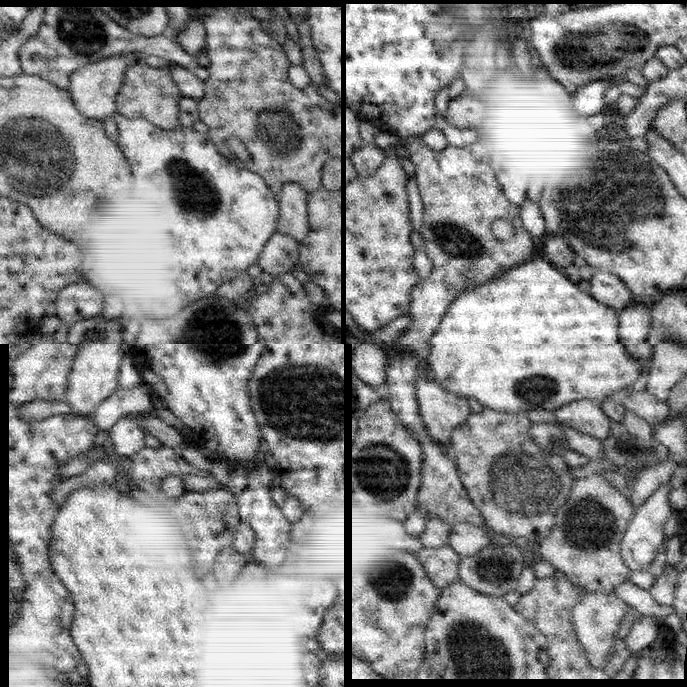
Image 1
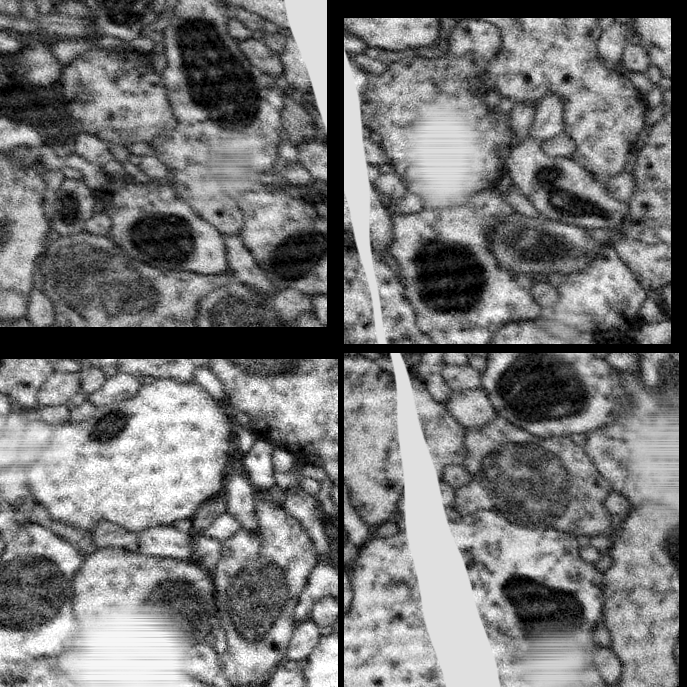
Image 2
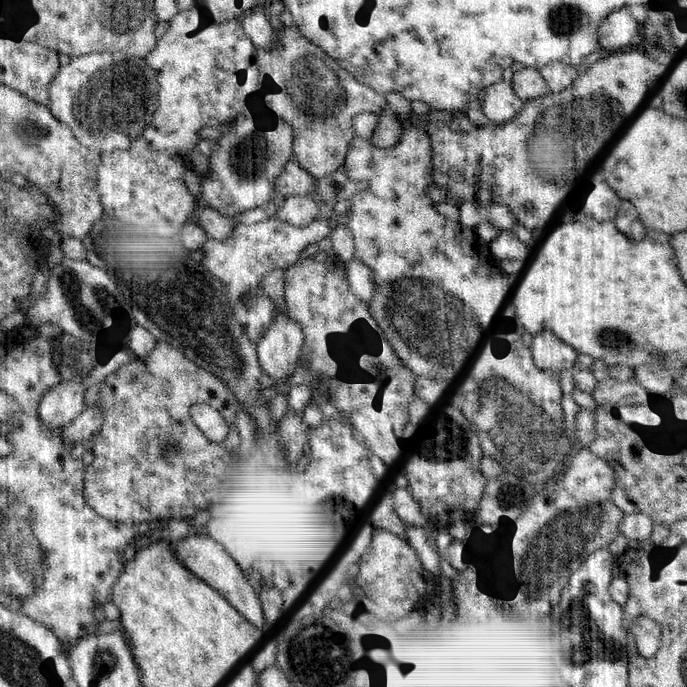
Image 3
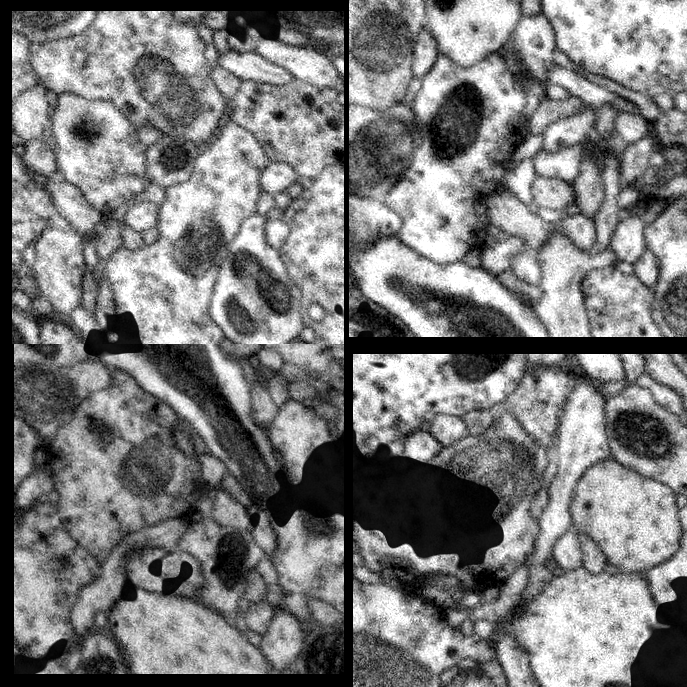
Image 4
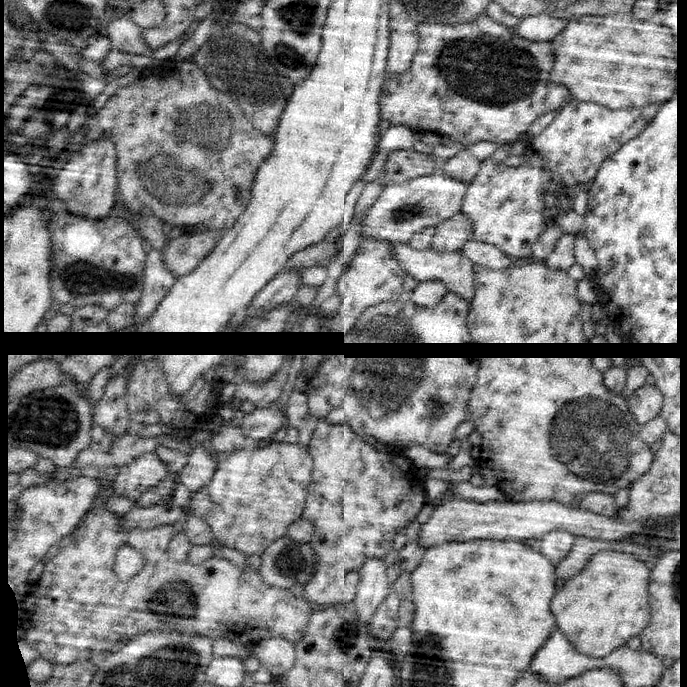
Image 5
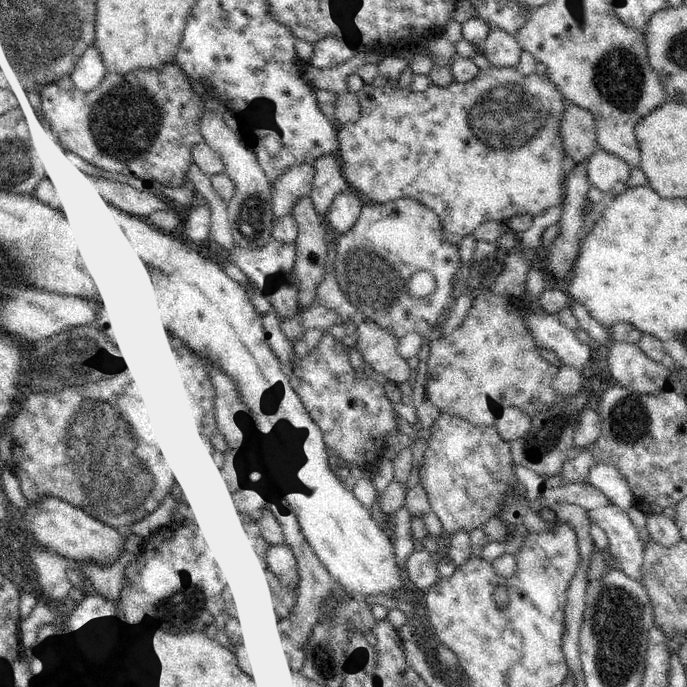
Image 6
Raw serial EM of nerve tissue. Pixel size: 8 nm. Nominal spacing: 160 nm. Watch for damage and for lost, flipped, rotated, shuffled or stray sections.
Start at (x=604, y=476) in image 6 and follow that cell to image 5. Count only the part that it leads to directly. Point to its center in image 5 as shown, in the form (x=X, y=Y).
(x=277, y=656)

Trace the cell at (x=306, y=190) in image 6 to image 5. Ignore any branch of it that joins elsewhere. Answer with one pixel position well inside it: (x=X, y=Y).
(x=486, y=256)

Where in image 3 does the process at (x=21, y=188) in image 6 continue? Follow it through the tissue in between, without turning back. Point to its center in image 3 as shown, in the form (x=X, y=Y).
(x=107, y=100)

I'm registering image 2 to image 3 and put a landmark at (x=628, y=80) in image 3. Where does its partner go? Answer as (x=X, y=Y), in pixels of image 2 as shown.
(x=239, y=671)

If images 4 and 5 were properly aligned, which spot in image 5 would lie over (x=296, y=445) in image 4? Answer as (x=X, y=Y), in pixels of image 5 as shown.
(x=242, y=316)

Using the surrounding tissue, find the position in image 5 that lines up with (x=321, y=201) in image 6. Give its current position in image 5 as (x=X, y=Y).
(x=453, y=267)

